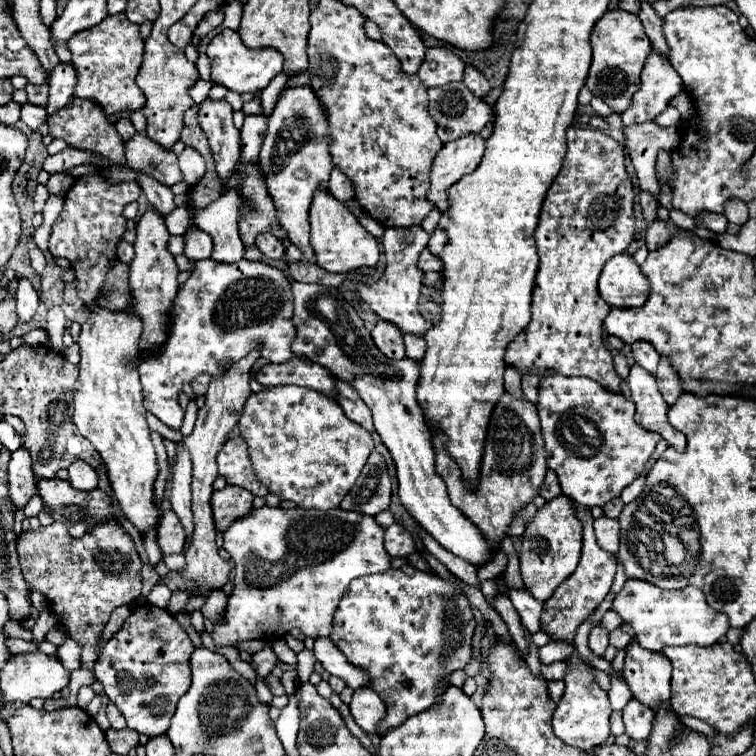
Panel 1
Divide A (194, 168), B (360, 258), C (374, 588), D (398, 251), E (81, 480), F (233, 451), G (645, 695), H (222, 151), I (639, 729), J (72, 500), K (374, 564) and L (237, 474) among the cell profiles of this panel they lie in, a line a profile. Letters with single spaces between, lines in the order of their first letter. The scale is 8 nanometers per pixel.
A
B
C
D
E
F L
G
H
I
J
K

